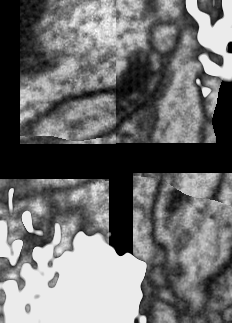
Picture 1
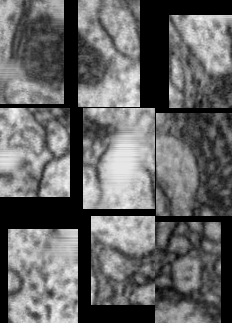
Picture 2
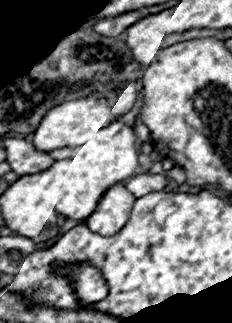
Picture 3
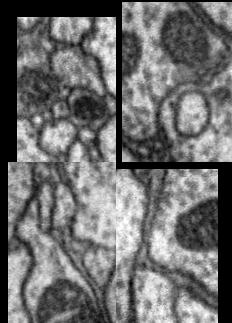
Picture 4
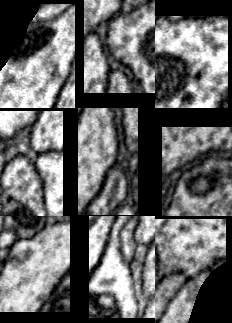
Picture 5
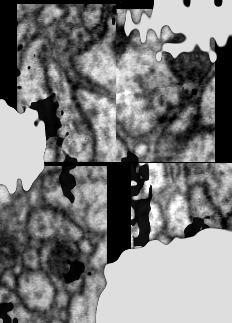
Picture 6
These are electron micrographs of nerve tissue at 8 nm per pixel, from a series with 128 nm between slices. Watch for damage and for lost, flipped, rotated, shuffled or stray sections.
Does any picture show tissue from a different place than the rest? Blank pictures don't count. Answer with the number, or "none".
1

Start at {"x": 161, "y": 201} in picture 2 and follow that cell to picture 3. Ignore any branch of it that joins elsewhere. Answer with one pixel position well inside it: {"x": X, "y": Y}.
{"x": 21, "y": 156}

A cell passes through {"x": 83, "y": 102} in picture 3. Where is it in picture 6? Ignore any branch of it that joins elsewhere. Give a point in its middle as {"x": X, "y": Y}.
{"x": 75, "y": 139}

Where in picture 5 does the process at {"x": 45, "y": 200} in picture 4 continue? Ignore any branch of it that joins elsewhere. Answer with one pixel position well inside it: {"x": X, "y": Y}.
{"x": 128, "y": 242}

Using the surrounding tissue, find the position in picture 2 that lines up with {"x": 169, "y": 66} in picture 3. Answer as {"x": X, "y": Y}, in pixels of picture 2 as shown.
{"x": 176, "y": 98}

